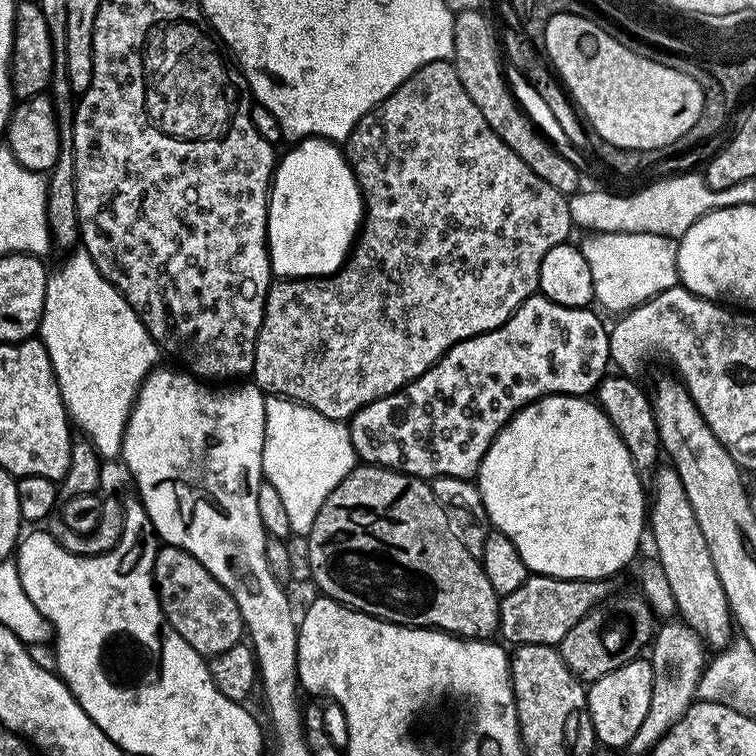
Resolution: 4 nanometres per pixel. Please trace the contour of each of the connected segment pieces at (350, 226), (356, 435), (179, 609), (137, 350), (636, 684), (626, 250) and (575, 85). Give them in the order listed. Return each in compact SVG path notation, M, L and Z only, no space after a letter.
M305 138L291 145L288 153L279 157L276 171L272 173L272 187L268 194L268 257L272 263L272 274L276 278L289 280L306 280L318 276L335 276L344 267L355 243L364 218L364 197L360 195L360 187L356 175L348 164L348 158L333 141L319 138Z
M542 294L526 298L502 326L458 342L438 363L430 366L430 370L414 378L406 387L355 412L348 429L357 457L365 464L392 468L429 482L437 476L472 480L479 473L482 458L486 450L490 450L494 438L526 405L544 396L587 397L597 391L610 368L609 329L606 324L604 328L592 311L591 307L562 306Z
M161 547L157 551L152 574L156 578L156 593L164 611L164 619L170 626L174 626L174 630L178 630L178 634L182 634L182 638L186 638L186 642L190 642L190 646L194 646L200 656L211 658L222 654L222 650L230 650L230 646L241 643L246 629L234 598L224 589L222 582L218 582L218 578L214 578L214 574L210 574L210 570L202 566L202 562L198 562L198 558L181 548Z
M72 250L60 264L57 272L48 277L44 312L40 315L39 339L43 340L50 354L52 369L60 387L60 397L73 425L81 428L83 435L96 448L105 461L117 459L124 441L124 427L136 402L136 394L144 377L161 363L161 348L142 326L138 314L126 302L126 298L94 266L90 254L83 250Z
M648 658L626 662L626 666L618 666L618 670L610 670L610 674L602 674L602 678L587 685L590 722L603 747L627 749L634 734L638 734L638 726L642 726L642 718L646 718L646 710L650 710L651 689L652 662Z
M598 232L585 237L578 247L590 266L595 303L600 303L606 311L615 314L631 312L662 290L677 287L677 241L673 237L629 232Z
M573 12L554 14L554 18L546 22L543 51L548 52L556 67L559 83L574 101L583 119L614 147L636 148L643 154L648 154L651 148L667 150L671 144L678 142L678 138L682 138L682 134L686 134L686 130L690 130L690 126L694 126L694 122L698 122L698 114L706 111L704 91L691 71L683 72L680 66L654 62L640 52L626 50L618 38L610 38L602 26L594 26L594 22L585 16Z

